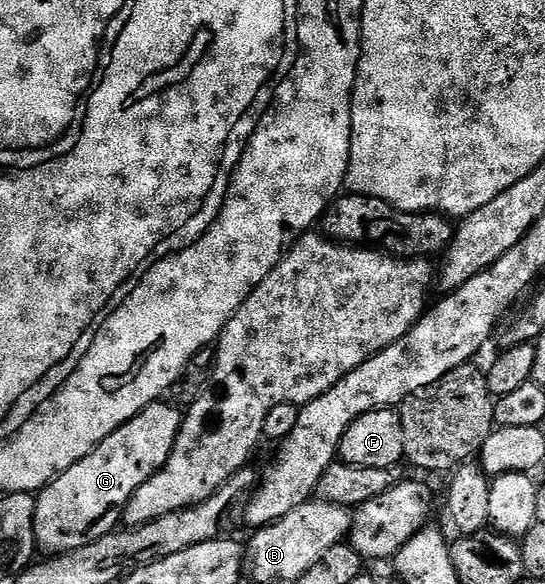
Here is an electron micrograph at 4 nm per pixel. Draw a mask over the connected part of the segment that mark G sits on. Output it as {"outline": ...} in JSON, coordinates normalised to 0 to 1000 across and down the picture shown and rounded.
{"outline":[[[292,683],[264,697],[154,786],[132,793],[125,807],[108,810],[75,837],[66,851],[62,925],[79,949],[139,943],[139,937],[154,937],[218,904],[235,854],[308,793],[334,735],[336,702],[305,690]]]}

